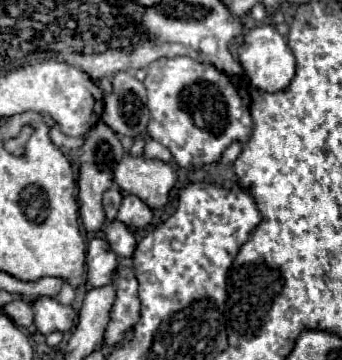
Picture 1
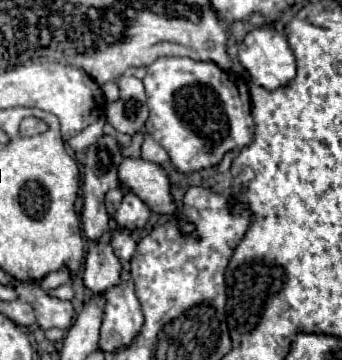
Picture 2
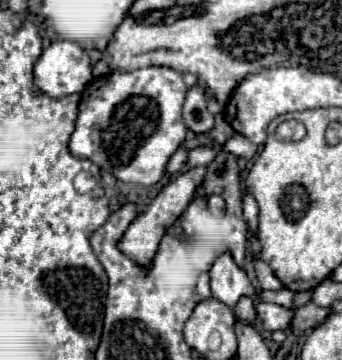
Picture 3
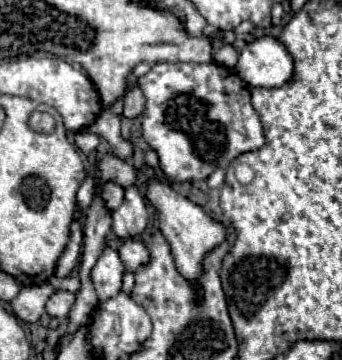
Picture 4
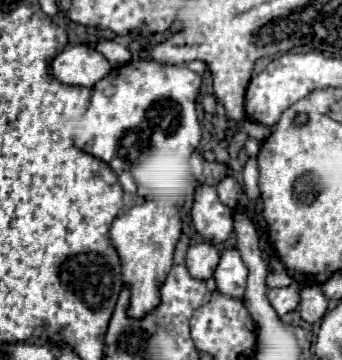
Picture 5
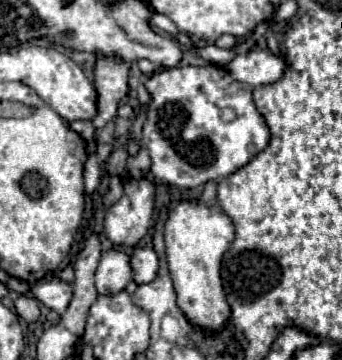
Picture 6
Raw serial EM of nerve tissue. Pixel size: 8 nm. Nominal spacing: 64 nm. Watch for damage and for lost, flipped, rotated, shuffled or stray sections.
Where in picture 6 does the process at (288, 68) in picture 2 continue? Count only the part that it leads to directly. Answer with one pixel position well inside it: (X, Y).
(259, 67)

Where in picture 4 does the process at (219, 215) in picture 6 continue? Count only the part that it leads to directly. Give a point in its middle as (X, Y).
(191, 232)

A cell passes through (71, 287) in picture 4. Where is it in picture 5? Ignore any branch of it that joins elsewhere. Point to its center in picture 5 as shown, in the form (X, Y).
(274, 280)

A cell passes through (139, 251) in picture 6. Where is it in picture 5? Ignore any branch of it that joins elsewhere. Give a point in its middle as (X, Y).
(201, 258)

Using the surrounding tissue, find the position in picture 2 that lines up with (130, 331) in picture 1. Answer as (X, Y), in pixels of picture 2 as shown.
(130, 331)

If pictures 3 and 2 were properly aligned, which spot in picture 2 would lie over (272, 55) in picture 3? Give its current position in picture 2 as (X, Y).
(56, 48)

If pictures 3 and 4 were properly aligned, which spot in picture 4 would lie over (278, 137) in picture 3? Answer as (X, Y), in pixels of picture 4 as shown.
(51, 130)

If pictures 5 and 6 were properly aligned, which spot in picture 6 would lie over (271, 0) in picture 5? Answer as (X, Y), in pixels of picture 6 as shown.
(70, 0)

